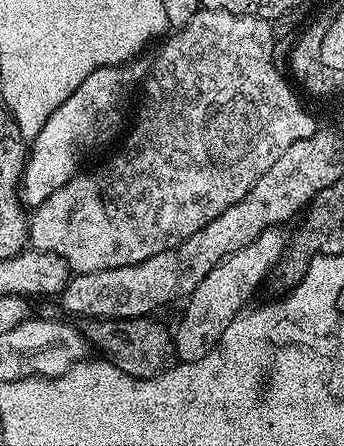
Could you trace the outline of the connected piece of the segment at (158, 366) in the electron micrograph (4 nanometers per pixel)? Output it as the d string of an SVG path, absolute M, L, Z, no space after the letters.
M154 316L136 317L130 321L113 319L87 319L82 322L81 332L87 338L90 348L100 358L110 361L134 377L156 377L164 373L175 357L175 342L170 328L166 329Z

